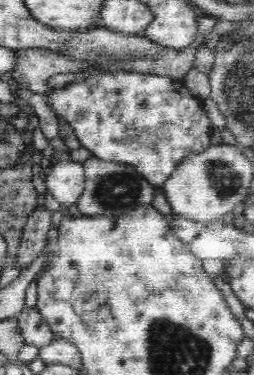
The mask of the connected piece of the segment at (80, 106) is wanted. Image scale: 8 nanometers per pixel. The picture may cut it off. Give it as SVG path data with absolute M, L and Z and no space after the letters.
M120 71L79 79L43 93L58 120L69 123L80 146L90 150L93 157L134 166L149 184L162 187L183 160L211 145L211 122L201 100L193 98L181 81Z

